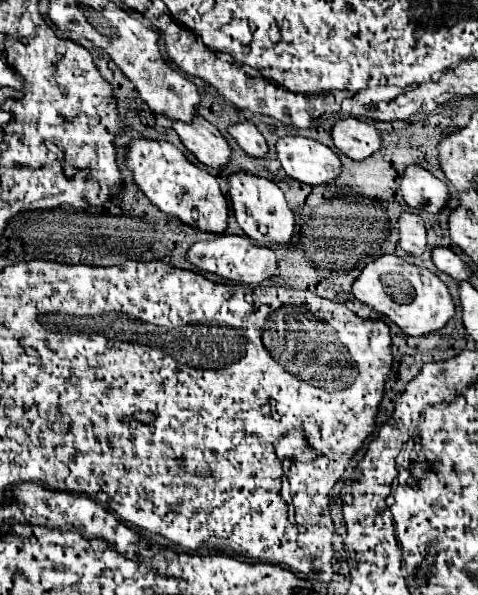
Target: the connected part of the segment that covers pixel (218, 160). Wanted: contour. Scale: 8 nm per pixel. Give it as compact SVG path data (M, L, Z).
M196 116L192 124L174 122L174 130L180 136L182 144L198 158L200 164L210 168L228 166L230 144L210 122Z

